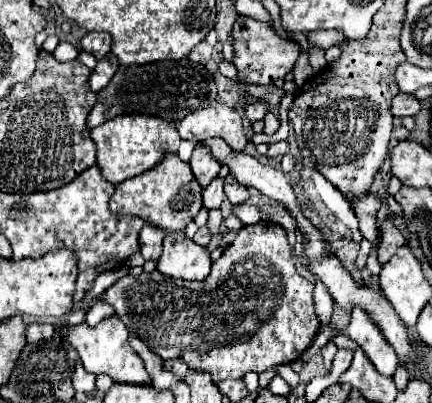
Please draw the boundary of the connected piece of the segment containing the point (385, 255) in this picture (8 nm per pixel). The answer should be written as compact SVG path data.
M386 217L384 223L380 225L380 235L382 235L382 243L378 249L378 263L384 265L398 251L398 247L402 247L406 243L406 239L394 227L394 221L390 217Z

